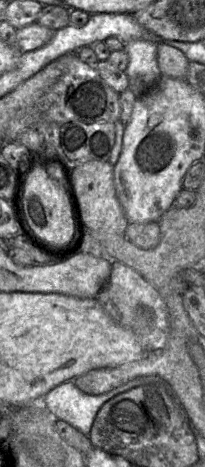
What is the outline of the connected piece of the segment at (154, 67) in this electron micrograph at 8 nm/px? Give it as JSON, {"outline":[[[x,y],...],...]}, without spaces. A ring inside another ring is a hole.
{"outline":[[[158,39],[133,40],[125,44],[129,62],[125,70],[129,81],[140,76],[159,79],[162,75],[157,63]]]}

